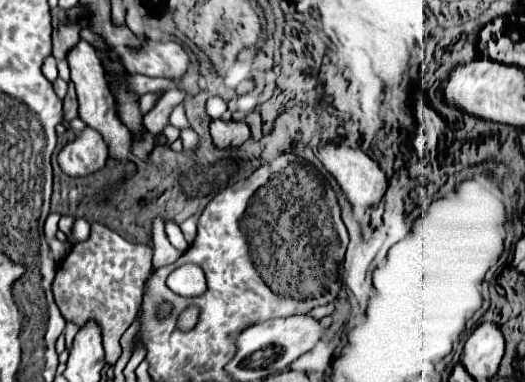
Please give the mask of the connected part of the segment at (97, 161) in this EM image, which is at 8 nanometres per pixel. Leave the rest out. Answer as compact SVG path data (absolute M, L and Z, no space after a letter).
M86 127L80 137L76 137L72 143L68 143L60 155L58 163L70 177L84 177L100 167L104 167L108 159L108 143L102 135L98 135L96 129Z

